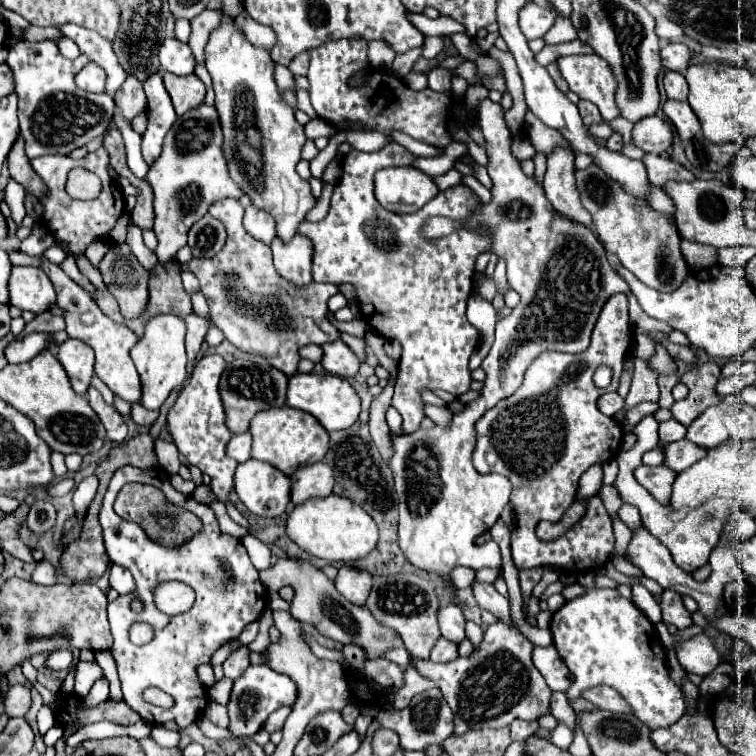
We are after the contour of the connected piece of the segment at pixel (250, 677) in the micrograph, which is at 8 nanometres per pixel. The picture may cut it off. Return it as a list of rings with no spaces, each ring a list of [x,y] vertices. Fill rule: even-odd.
[[[250,666],[236,682],[230,692],[230,700],[226,704],[230,724],[228,730],[236,738],[252,738],[266,722],[266,718],[278,710],[280,706],[292,706],[296,700],[296,684],[284,676],[274,672],[268,666]]]

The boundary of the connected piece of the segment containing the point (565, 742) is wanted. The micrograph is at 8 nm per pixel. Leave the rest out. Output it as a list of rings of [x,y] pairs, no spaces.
[[[558,722],[558,726],[554,728],[554,732],[552,732],[552,742],[558,746],[558,748],[568,748],[570,746],[570,742],[572,742],[572,738],[574,738],[574,732],[566,726],[566,724],[562,724],[562,722]]]

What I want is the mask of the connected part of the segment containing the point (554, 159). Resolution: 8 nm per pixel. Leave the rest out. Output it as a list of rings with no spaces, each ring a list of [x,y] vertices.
[[[558,146],[548,154],[544,174],[544,192],[554,210],[562,216],[568,216],[584,226],[592,224],[592,216],[584,210],[580,202],[580,194],[576,190],[574,178],[574,152],[570,148]]]

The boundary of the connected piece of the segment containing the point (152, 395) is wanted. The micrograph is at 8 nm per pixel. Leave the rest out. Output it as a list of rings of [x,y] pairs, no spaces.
[[[160,314],[146,324],[142,340],[130,350],[130,356],[138,368],[142,382],[140,404],[148,410],[158,410],[174,388],[178,388],[186,376],[186,346],[184,346],[186,326],[184,320],[172,314]]]

